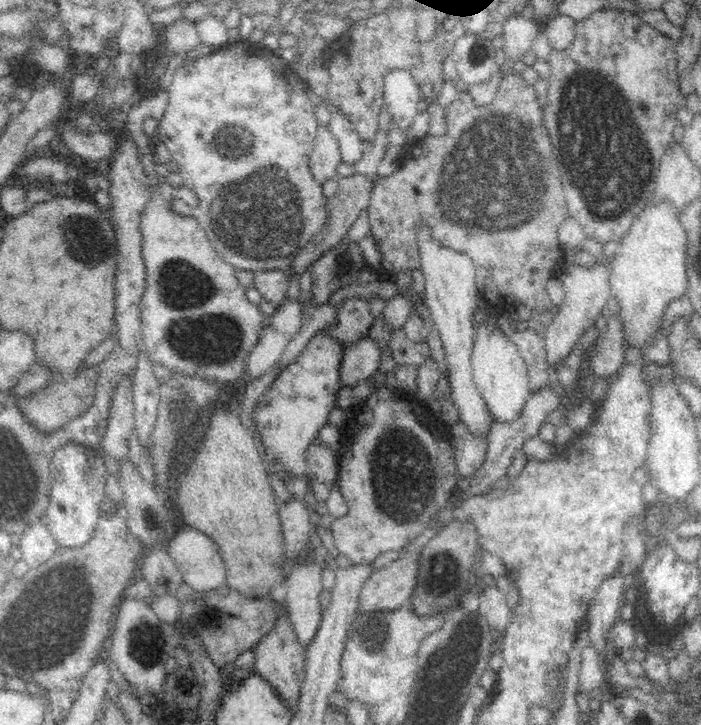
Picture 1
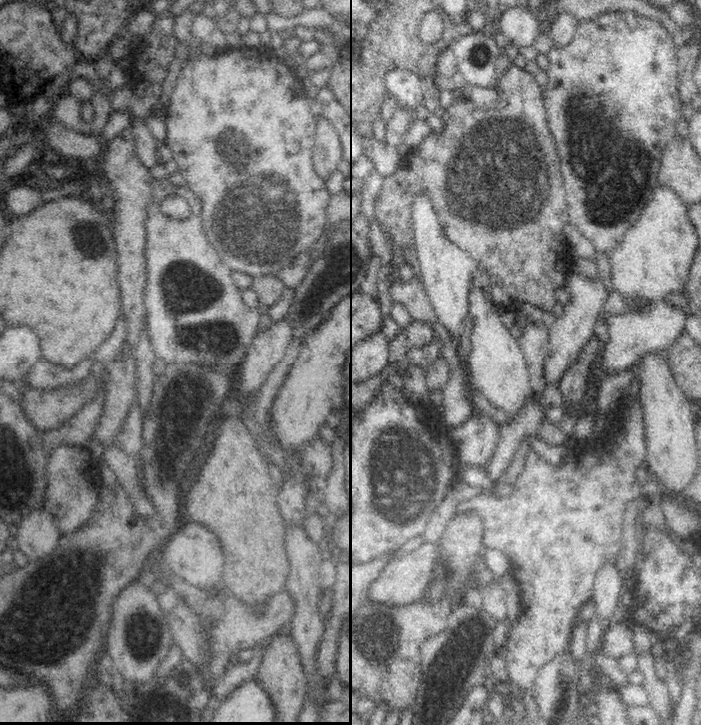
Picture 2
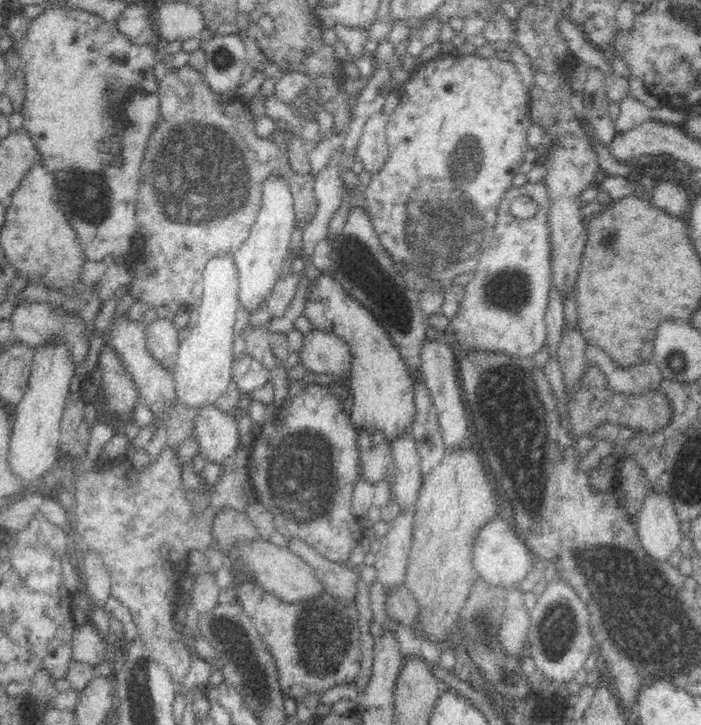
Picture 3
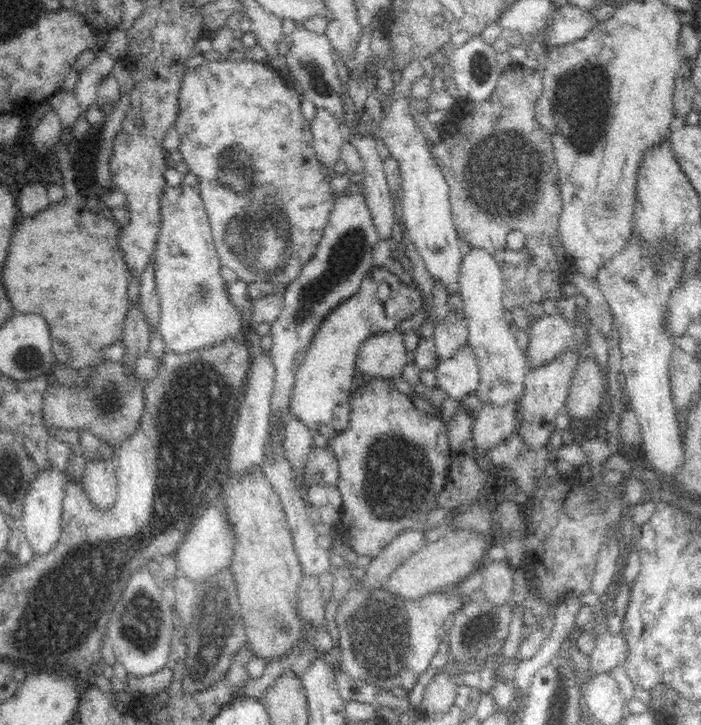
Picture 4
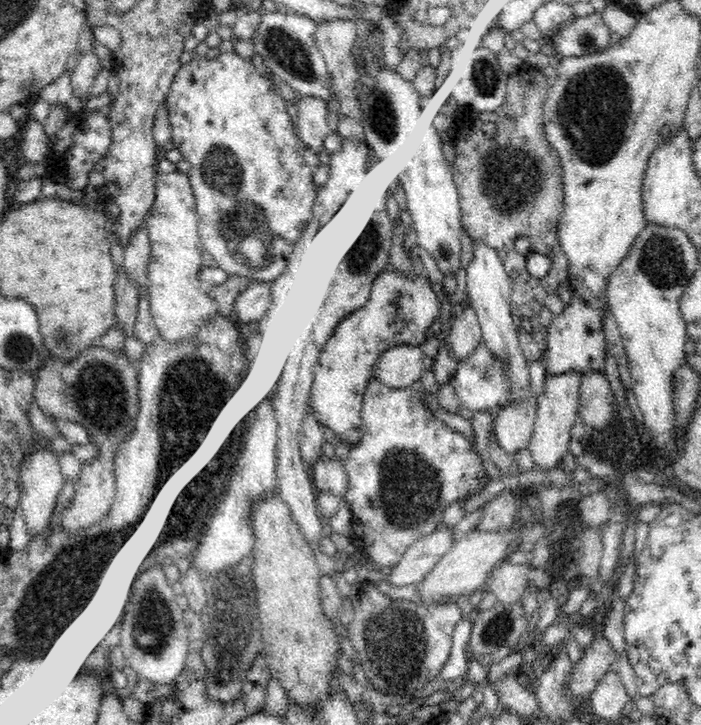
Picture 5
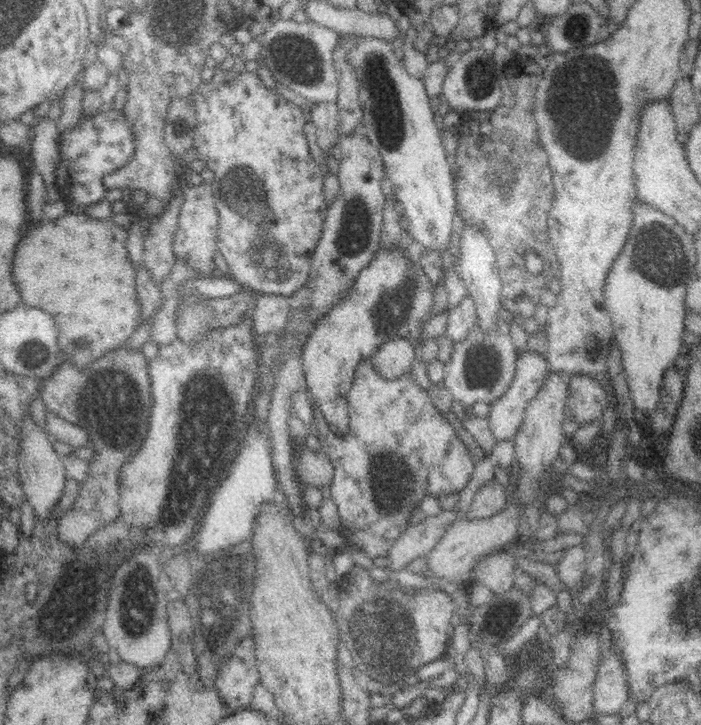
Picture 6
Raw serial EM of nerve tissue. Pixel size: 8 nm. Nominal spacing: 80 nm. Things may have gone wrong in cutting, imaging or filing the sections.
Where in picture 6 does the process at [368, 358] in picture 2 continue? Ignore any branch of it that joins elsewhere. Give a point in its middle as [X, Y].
[394, 359]

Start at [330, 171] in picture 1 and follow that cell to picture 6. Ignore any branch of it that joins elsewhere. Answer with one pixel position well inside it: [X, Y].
[325, 116]

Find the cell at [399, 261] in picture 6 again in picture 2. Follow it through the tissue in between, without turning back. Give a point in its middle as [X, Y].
[314, 386]

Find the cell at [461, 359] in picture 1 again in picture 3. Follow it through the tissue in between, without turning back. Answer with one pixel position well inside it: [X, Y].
[258, 261]

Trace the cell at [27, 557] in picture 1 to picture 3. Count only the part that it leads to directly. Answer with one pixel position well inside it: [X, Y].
[658, 528]

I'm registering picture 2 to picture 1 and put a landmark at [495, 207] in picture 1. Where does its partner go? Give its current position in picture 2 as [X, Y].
[496, 207]

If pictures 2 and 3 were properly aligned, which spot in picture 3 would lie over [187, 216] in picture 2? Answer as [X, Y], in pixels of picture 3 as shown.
[512, 216]

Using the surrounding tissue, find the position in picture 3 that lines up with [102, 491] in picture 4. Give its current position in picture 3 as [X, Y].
[598, 491]

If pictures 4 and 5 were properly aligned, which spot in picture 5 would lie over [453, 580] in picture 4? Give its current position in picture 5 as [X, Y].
[465, 588]

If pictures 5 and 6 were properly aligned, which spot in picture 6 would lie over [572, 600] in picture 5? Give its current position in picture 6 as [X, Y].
[568, 598]

